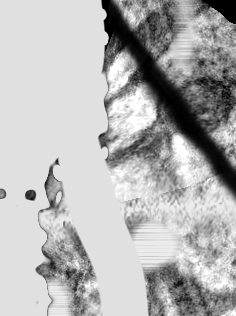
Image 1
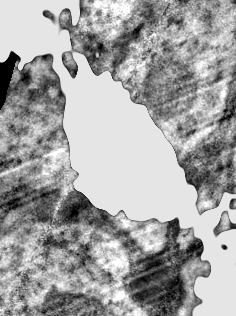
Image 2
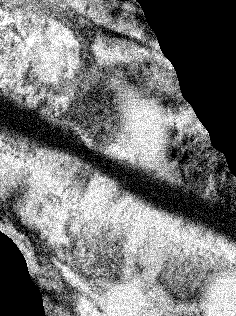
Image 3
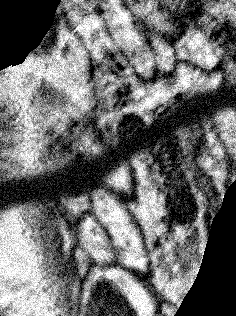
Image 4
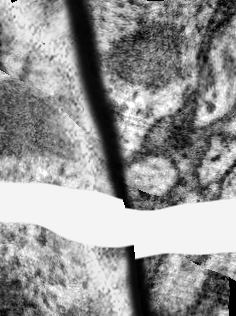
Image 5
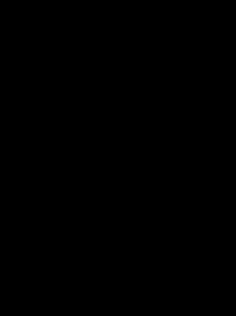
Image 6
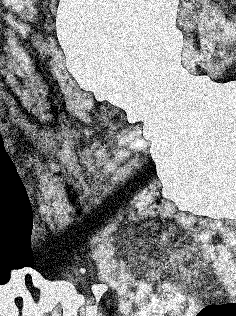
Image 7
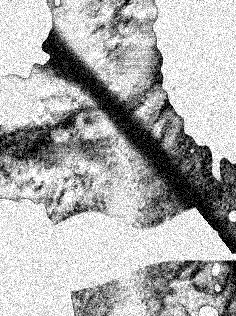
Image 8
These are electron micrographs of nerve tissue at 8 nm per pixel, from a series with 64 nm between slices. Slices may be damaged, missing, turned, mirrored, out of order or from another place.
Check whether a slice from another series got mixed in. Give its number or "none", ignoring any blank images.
4

